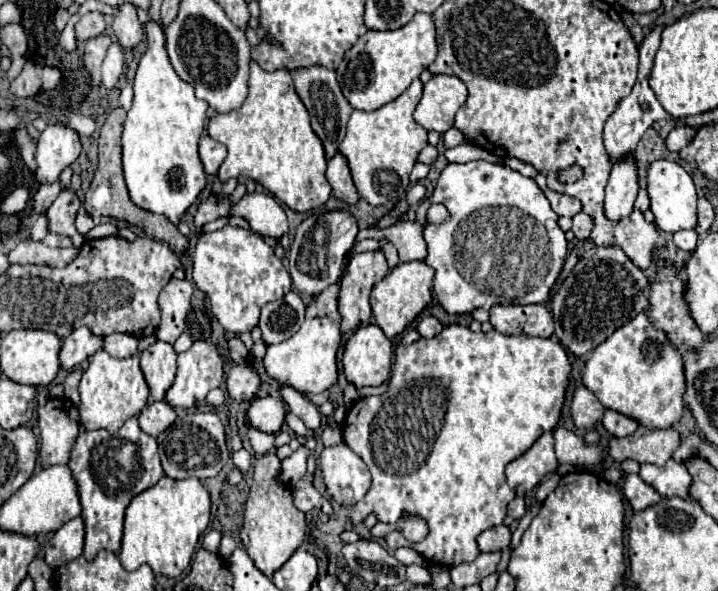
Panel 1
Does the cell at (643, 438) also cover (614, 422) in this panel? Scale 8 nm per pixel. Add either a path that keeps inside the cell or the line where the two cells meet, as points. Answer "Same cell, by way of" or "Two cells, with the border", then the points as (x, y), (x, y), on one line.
Two cells, with the border (611, 437), (630, 436), (630, 434), (633, 434), (638, 429), (639, 425)

